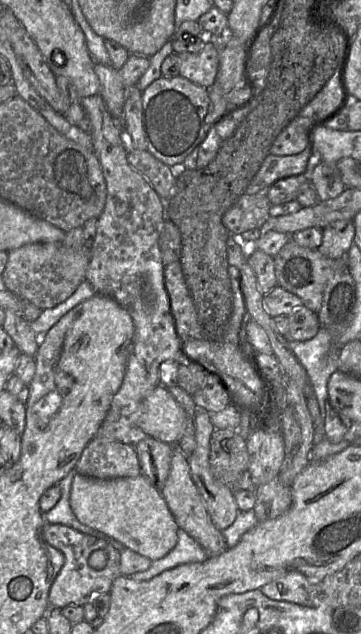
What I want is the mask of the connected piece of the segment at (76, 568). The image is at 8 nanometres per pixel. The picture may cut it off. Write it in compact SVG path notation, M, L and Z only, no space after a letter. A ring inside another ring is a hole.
M46 524L44 539L64 557L63 565L49 590L50 608L60 610L67 606L84 606L96 594L109 593L113 581L122 575L119 570L120 552L103 539L97 539L61 524ZM97 550L104 550L107 554L107 564L101 570L94 570L88 565L89 556Z

